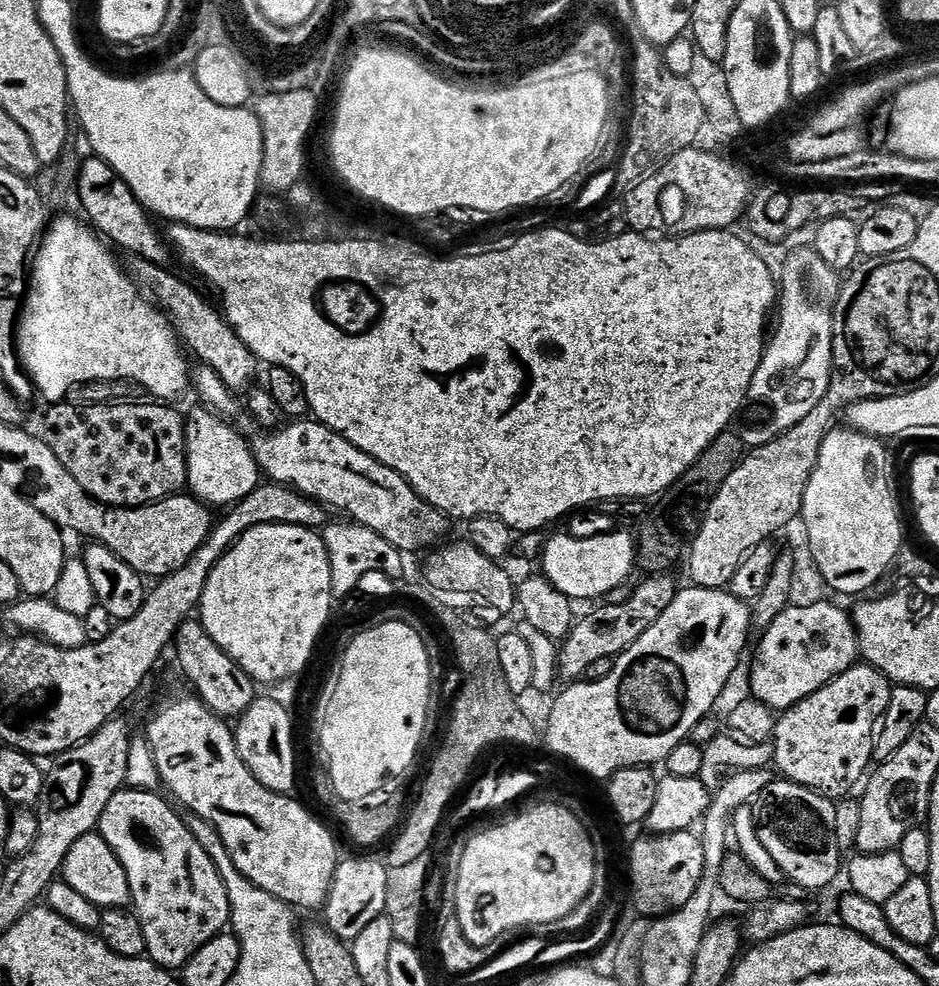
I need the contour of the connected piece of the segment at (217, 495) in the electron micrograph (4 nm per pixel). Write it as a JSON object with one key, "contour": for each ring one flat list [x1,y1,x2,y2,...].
{"contour":[[199,406,186,416,186,447,188,450,188,483,191,495,213,505,237,504,262,483,262,473,252,453,249,437,227,424,223,415,207,406]]}

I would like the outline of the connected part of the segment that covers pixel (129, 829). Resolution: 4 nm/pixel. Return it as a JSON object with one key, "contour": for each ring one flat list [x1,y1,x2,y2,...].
{"contour":[[155,791,116,792,114,798,110,798,110,806,106,806,102,814,98,831,126,870,132,891,131,903,146,934,147,959,153,960,160,968,180,970,185,962,198,954,198,950,202,950,202,946,206,946,206,942,229,927,232,907,224,879,195,831,189,825,188,829,183,818,162,797,156,795]]}

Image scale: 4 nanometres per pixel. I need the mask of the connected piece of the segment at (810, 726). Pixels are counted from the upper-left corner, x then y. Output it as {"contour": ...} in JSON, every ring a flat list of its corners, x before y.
{"contour":[[860,662,826,686,822,686,822,690,810,694,805,700,789,708,776,721,774,743,776,742,777,769,775,768,775,771,785,780,793,780,796,784,813,788,816,792,825,793,832,798,840,798,848,794,843,792,850,791,856,783,859,785,869,771,868,764,873,763,872,737,875,736,880,718,890,702,892,689,893,685,887,676,883,676,871,664]]}

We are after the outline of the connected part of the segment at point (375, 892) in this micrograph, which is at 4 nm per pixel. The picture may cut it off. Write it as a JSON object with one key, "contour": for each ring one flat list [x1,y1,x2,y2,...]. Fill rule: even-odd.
{"contour":[[352,856,349,860,341,859,337,863,332,890,322,909,322,920,339,940,351,942,358,938,358,934,362,934,363,928,374,922,374,918,387,913,388,870,383,859,371,860,368,856]]}

